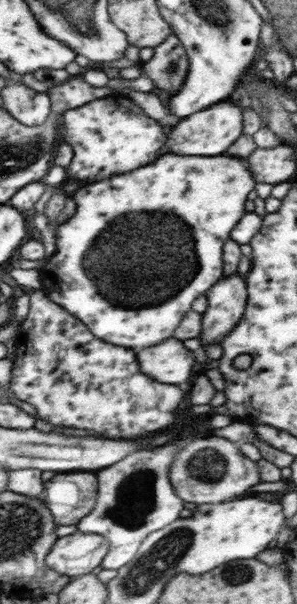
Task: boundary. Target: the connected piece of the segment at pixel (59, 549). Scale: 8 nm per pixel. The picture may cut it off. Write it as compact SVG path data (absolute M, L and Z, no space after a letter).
M76 532L57 538L45 561L50 569L68 577L90 573L100 565L108 541L98 533Z

